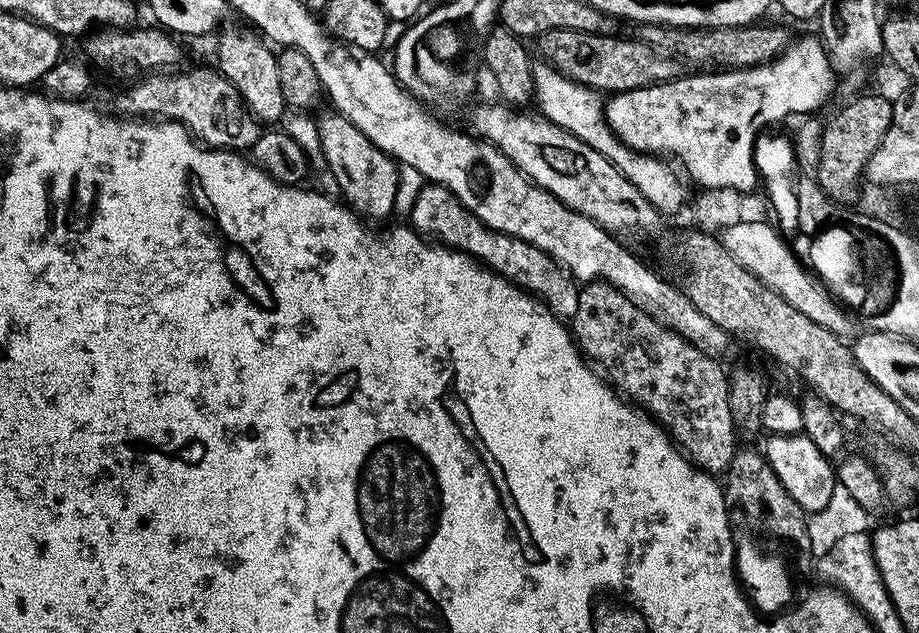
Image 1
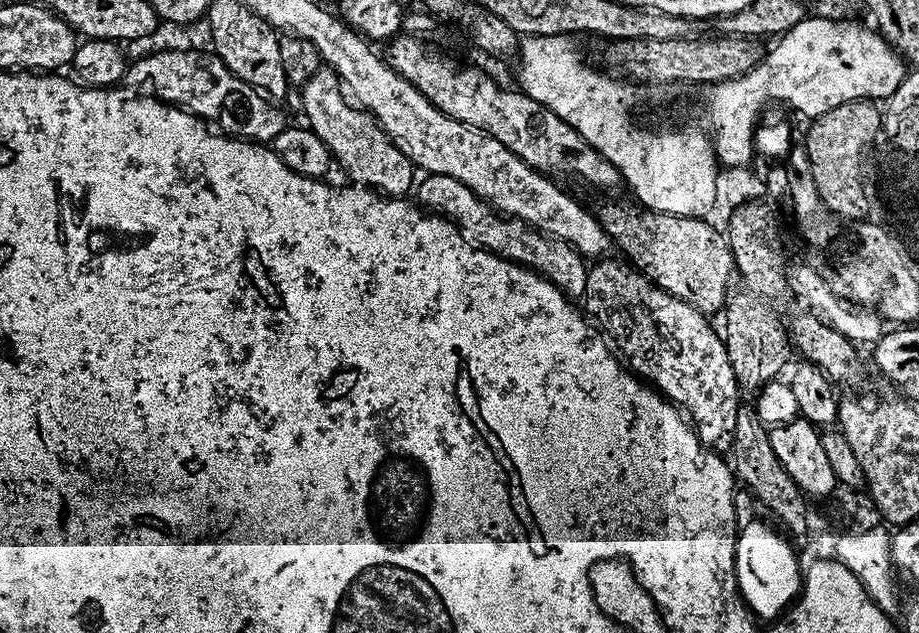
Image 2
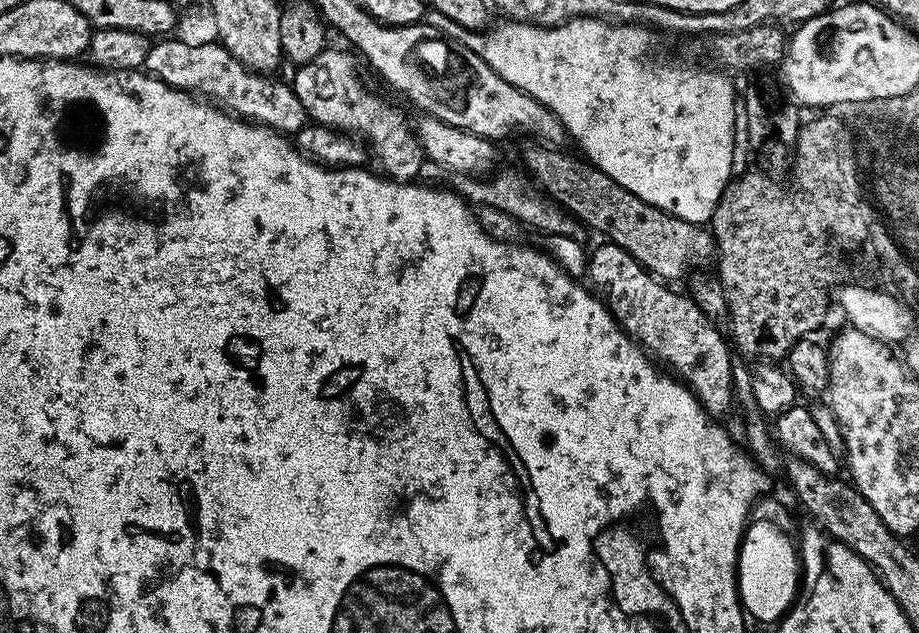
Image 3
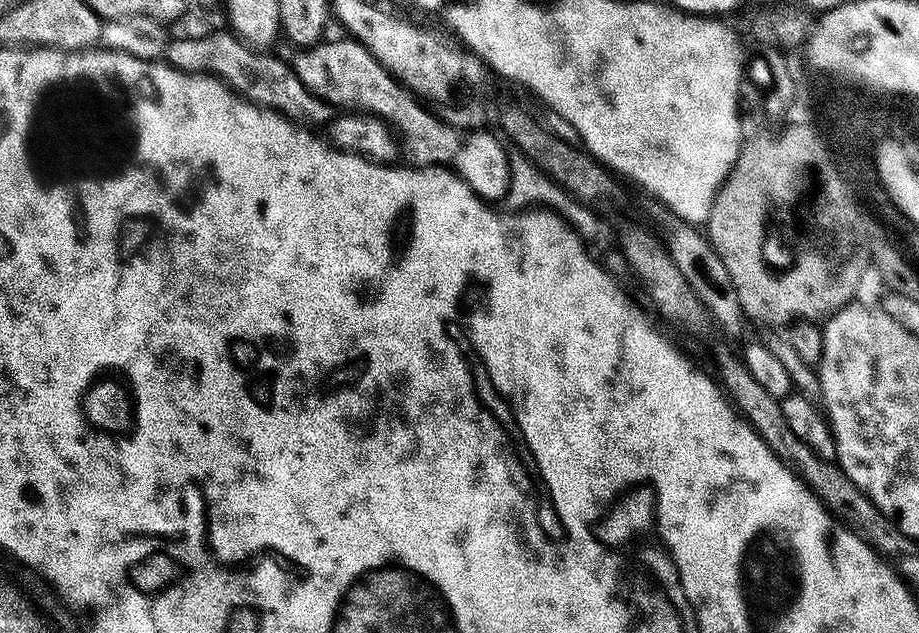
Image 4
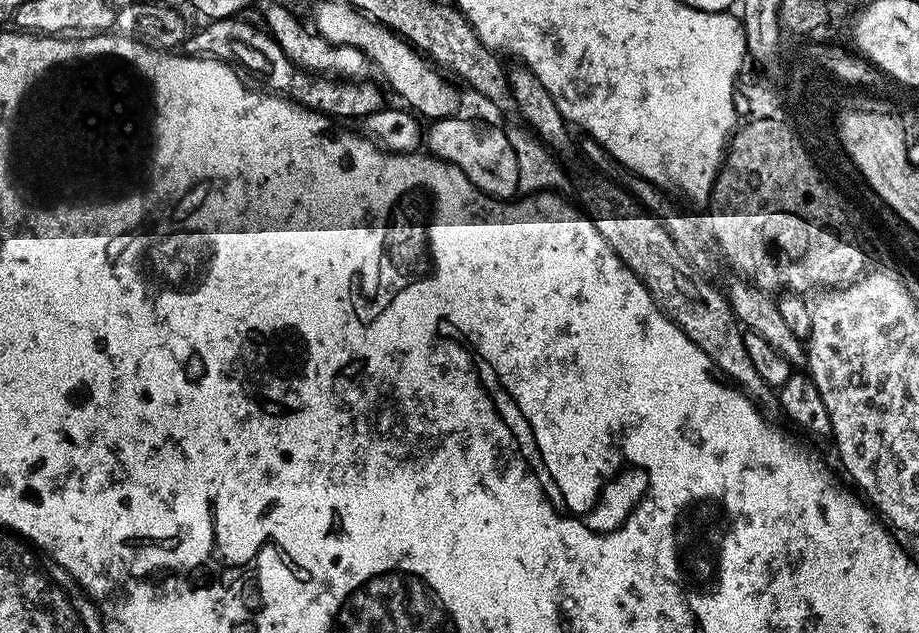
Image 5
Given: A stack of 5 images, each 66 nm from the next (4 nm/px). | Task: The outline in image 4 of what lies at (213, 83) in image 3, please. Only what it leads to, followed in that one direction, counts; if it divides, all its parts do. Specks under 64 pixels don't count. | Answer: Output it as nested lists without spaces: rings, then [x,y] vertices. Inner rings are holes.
[[[215,30],[204,38],[169,39],[166,53],[167,63],[171,64],[173,68],[179,68],[181,72],[211,74],[223,80],[225,84],[231,87],[233,92],[243,96],[244,99],[252,101],[253,104],[270,106],[273,112],[278,112],[281,116],[287,116],[288,119],[301,126],[327,125],[334,115],[332,105],[315,96],[313,92],[308,91],[305,84],[292,82],[288,92],[281,94],[280,100],[276,100],[274,93],[268,92],[268,72],[272,76],[289,75],[290,68],[285,61],[283,64],[282,61],[268,56],[272,54],[257,54],[235,32],[231,30],[223,31]]]

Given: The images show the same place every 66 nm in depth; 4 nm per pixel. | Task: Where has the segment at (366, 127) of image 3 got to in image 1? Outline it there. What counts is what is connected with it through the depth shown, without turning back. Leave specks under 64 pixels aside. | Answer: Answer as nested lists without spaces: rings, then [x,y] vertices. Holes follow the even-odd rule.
[[[327,111],[316,120],[321,140],[320,155],[323,162],[328,163],[328,168],[340,187],[339,195],[347,201],[353,212],[369,221],[384,220],[388,215],[392,216],[399,182],[397,161],[374,146],[374,142],[370,142],[370,138],[366,138],[366,134],[362,134],[362,130],[358,130],[358,126],[354,126],[354,122],[347,120],[342,113]]]

